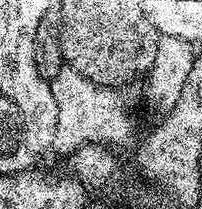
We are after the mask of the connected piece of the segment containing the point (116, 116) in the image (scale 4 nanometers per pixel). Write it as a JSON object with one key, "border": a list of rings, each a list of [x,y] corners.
{"border":[[[63,67],[62,72],[56,74],[50,85],[52,94],[56,98],[56,134],[54,135],[55,153],[59,152],[63,158],[69,157],[81,144],[126,144],[134,132],[134,124],[130,121],[130,112],[124,101],[118,97],[119,93],[113,88],[105,88],[80,74],[74,68]]]}

